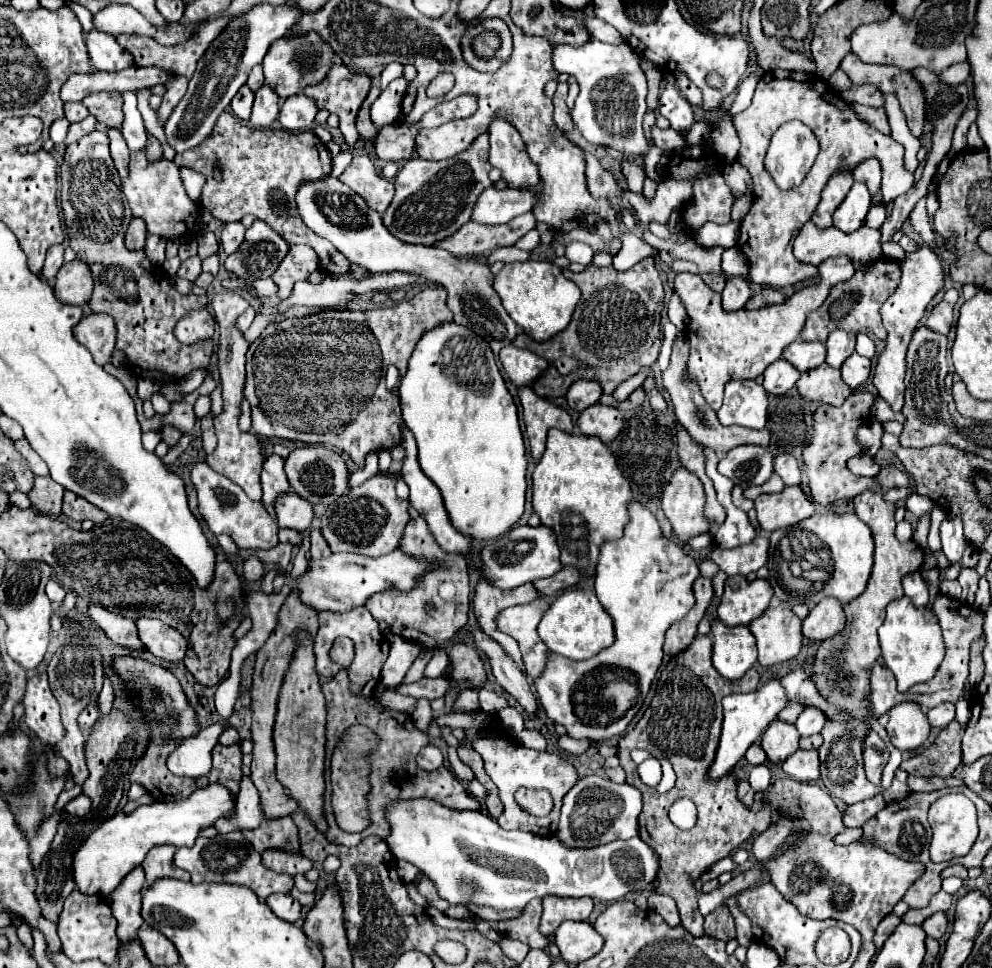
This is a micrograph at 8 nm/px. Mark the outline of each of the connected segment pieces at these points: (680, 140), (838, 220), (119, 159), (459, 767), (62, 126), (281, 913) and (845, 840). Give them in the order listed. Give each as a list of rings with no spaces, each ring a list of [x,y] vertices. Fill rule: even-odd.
[[[654,126],[652,137],[654,137],[656,144],[660,143],[660,146],[665,146],[665,150],[685,148],[688,145],[685,137],[676,133],[672,128],[661,130],[657,126]]]
[[[856,181],[852,185],[852,189],[848,191],[846,199],[834,211],[834,223],[832,225],[844,233],[858,231],[864,225],[866,213],[870,209],[870,201],[872,201],[872,195],[870,195],[868,187],[860,181]]]
[[[108,129],[108,139],[110,139],[110,153],[112,153],[112,159],[114,159],[114,165],[120,173],[120,177],[126,177],[128,175],[130,149],[128,149],[128,145],[122,139],[122,133],[118,129]]]
[[[448,747],[448,759],[450,759],[450,765],[452,765],[452,769],[454,769],[454,773],[462,779],[462,781],[470,781],[472,777],[474,777],[474,773],[458,759],[458,755],[456,755],[456,747]]]
[[[66,119],[54,121],[54,125],[50,127],[50,139],[54,141],[54,145],[64,143],[64,139],[66,139],[66,135],[68,135],[68,127],[70,127],[70,123],[68,123]]]
[[[274,893],[274,895],[270,895],[270,897],[266,899],[266,903],[270,905],[270,909],[272,909],[272,913],[274,913],[276,917],[280,917],[280,919],[284,919],[284,921],[288,921],[288,923],[296,923],[298,917],[300,917],[302,905],[300,905],[296,899],[292,899],[292,895]]]
[[[862,828],[846,829],[844,832],[838,834],[834,838],[834,841],[836,844],[845,846],[856,841],[856,839],[859,839],[862,835],[863,835]]]

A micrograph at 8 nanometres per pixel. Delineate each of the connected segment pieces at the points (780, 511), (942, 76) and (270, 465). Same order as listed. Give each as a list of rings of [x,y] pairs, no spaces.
[[[784,487],[780,493],[760,495],[754,499],[754,503],[758,523],[768,533],[782,527],[792,527],[814,513],[814,503],[800,487]]]
[[[954,63],[948,69],[940,71],[938,79],[942,83],[946,83],[946,85],[960,85],[960,83],[964,83],[968,79],[968,75],[970,75],[970,71],[968,71],[966,63]]]
[[[268,455],[264,465],[262,465],[262,501],[264,503],[274,503],[276,495],[282,491],[288,491],[290,485],[286,483],[284,475],[284,459],[280,455]]]

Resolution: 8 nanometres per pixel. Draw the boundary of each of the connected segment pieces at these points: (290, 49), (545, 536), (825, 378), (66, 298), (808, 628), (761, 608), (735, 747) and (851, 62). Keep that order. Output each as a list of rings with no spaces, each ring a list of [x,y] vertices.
[[[316,31],[312,33],[304,33],[304,35],[290,35],[290,37],[282,37],[276,39],[266,57],[264,57],[264,77],[266,83],[282,97],[288,99],[292,95],[302,93],[308,85],[318,85],[322,83],[322,79],[326,79],[330,67],[334,65],[336,53],[330,47],[330,43],[326,43]]]
[[[518,525],[514,527],[514,531],[510,531],[510,535],[502,535],[502,539],[496,539],[494,543],[486,543],[480,551],[480,557],[484,563],[486,579],[490,579],[490,583],[502,589],[514,589],[518,585],[550,577],[560,569],[564,569],[560,561],[560,549],[556,543],[554,529],[544,525],[538,527]]]
[[[826,363],[802,373],[796,387],[802,397],[828,405],[842,405],[852,393],[852,389],[842,381],[840,371]]]
[[[74,259],[72,263],[64,263],[56,275],[54,291],[62,303],[68,305],[86,305],[90,301],[94,289],[94,279],[88,263]]]
[[[824,597],[810,613],[808,617],[802,621],[802,633],[804,637],[812,639],[812,641],[826,641],[832,635],[838,635],[842,631],[846,623],[842,605],[838,603],[838,599],[830,599]]]
[[[728,577],[718,607],[718,619],[728,627],[750,625],[768,609],[772,595],[772,585],[766,579],[748,583],[746,577]]]
[[[768,681],[758,691],[752,691],[752,693],[732,693],[732,695],[724,697],[722,699],[722,707],[724,707],[722,737],[720,737],[720,745],[716,751],[716,759],[714,759],[712,767],[706,771],[706,779],[710,783],[716,783],[724,775],[728,775],[736,767],[736,763],[744,757],[748,747],[766,731],[766,727],[786,707],[786,703],[788,703],[788,697],[786,697],[786,691],[780,685],[780,681]]]
[[[846,55],[838,69],[842,69],[854,85],[868,83],[868,79],[872,79],[872,83],[878,89],[898,95],[898,101],[906,115],[910,133],[914,137],[922,135],[924,131],[924,95],[922,95],[920,85],[908,71],[902,71],[898,67],[886,67],[886,65],[862,65],[858,63],[858,59],[854,59],[854,55]]]

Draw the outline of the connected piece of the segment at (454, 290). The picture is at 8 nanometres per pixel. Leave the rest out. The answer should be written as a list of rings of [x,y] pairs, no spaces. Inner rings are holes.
[[[332,175],[316,181],[304,181],[296,193],[296,205],[304,225],[314,229],[314,233],[318,233],[320,237],[328,239],[350,263],[366,267],[372,273],[410,271],[428,277],[434,283],[440,283],[448,291],[448,309],[454,313],[454,323],[470,327],[490,345],[494,355],[498,355],[504,345],[510,345],[514,341],[516,323],[508,317],[500,297],[492,289],[494,273],[484,263],[458,259],[448,255],[448,251],[434,247],[402,243],[386,231],[380,213],[370,211],[360,195],[354,195],[350,187],[346,187]],[[472,295],[480,299],[472,299]]]

